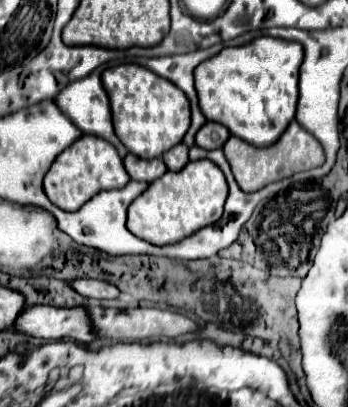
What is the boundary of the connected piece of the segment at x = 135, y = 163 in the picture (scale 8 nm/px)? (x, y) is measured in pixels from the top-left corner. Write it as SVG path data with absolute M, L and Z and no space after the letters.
M127 153L127 157L125 157L125 169L127 169L127 173L129 173L131 179L135 179L135 181L147 181L147 183L151 183L151 181L159 179L163 173L167 173L167 167L165 167L163 159L151 159L151 161L147 161L147 159L141 159L141 157L133 155L133 153Z

